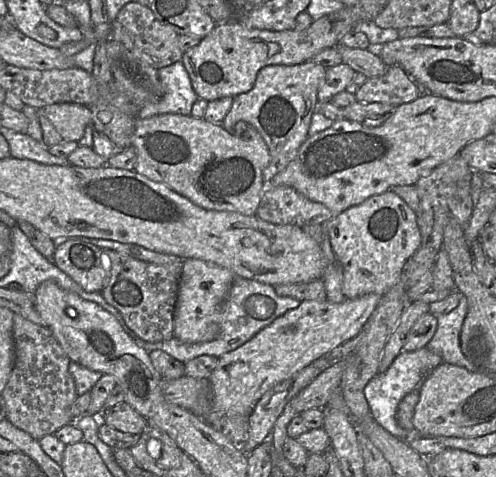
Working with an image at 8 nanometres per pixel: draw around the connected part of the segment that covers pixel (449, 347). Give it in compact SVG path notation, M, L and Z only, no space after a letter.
M461 295L456 308L447 314L437 315L437 328L426 348L439 355L444 363L476 372L476 368L466 359L460 349L459 336L466 314L467 300Z

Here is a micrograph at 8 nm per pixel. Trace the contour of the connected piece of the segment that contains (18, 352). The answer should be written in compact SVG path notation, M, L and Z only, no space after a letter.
M14 313L12 332L15 361L1 392L6 405L6 419L38 441L64 425L72 424L70 408L78 394L68 370L71 360L45 325L35 324Z

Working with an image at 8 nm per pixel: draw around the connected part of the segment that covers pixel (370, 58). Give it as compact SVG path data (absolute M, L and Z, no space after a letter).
M338 43L335 47L341 53L344 63L368 78L382 76L390 67L369 49L351 48L342 43Z

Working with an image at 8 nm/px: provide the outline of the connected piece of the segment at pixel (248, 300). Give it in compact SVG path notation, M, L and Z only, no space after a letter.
M236 278L233 281L233 284L226 297L219 305L219 334L215 339L201 343L185 343L178 338L173 337L166 341L148 342L139 338L126 326L121 313L105 300L101 292L88 292L82 287L79 287L79 296L83 299L99 304L103 309L111 313L120 322L124 331L138 346L142 347L148 352L162 350L183 363L202 355L220 357L221 355L243 345L264 327L271 324L276 318L282 316L289 310L294 309L301 304L301 301L297 299L277 295L275 286L264 284L255 280Z

